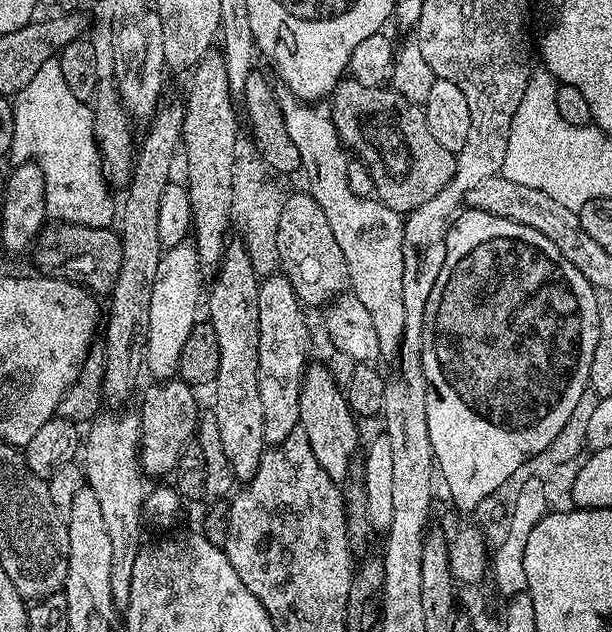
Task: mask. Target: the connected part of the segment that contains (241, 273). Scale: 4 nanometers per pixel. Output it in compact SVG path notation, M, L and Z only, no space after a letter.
M232 240L225 246L221 264L218 265L214 277L214 286L208 289L208 323L216 331L216 340L220 342L220 368L217 379L212 383L214 389L214 406L212 412L220 429L223 450L230 461L235 478L248 483L259 467L260 459L266 450L264 439L264 410L261 407L259 387L259 343L258 343L258 287L260 276L254 270L249 251L241 240Z

